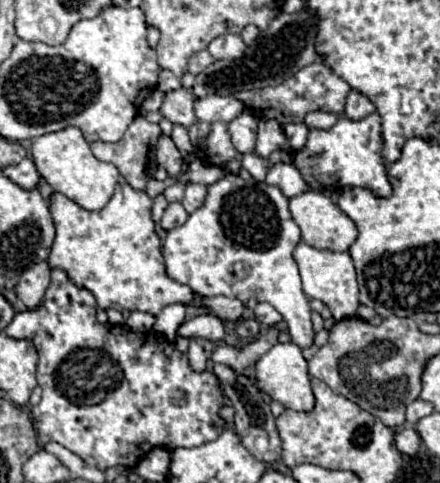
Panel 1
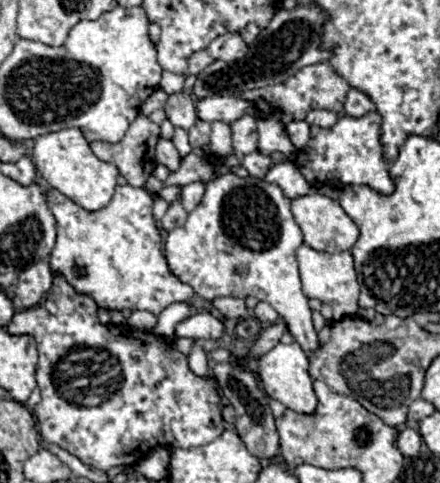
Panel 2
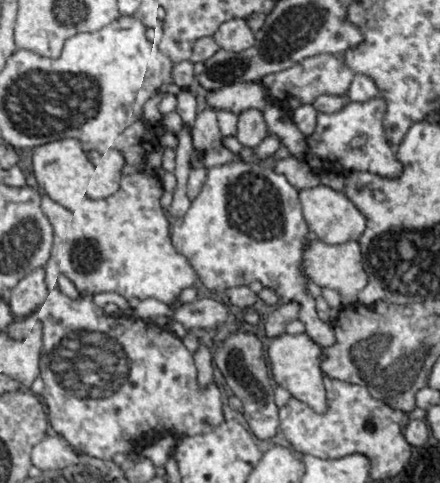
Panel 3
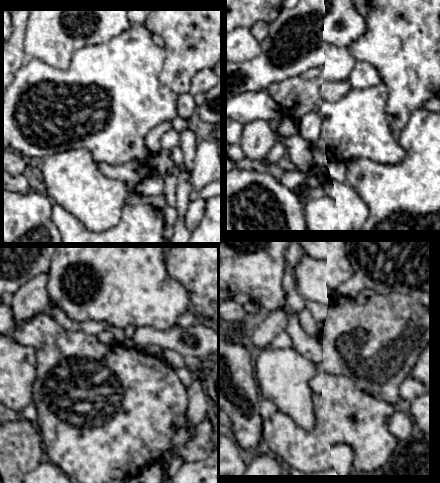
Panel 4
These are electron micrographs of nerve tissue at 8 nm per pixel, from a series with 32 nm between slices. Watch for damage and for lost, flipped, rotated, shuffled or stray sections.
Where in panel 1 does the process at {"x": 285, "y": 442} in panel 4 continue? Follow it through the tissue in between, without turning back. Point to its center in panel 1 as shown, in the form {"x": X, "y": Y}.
{"x": 337, "y": 435}

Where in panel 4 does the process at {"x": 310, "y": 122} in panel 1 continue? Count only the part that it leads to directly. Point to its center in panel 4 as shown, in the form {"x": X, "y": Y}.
{"x": 330, "y": 90}

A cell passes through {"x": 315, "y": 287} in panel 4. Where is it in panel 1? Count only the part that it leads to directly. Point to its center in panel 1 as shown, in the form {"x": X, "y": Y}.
{"x": 329, "y": 276}

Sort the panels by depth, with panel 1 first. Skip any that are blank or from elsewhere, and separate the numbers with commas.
1, 2, 3, 4

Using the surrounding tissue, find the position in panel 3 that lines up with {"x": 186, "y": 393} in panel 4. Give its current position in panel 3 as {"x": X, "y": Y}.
{"x": 192, "y": 365}

